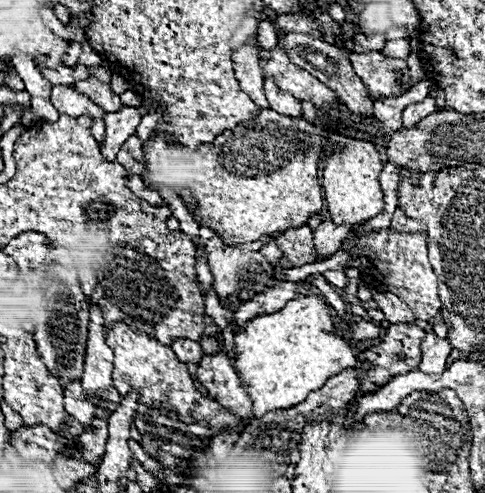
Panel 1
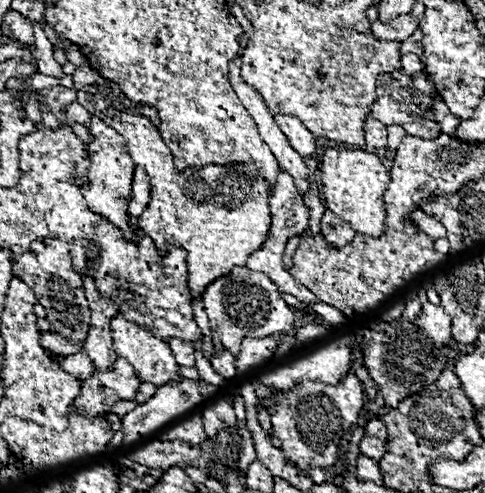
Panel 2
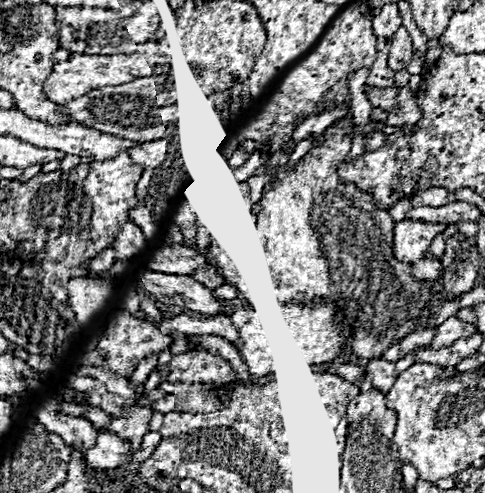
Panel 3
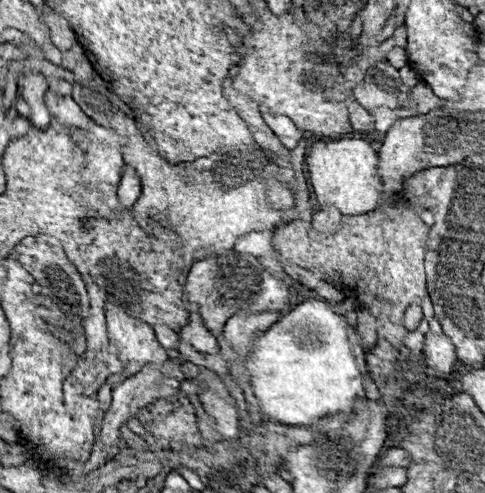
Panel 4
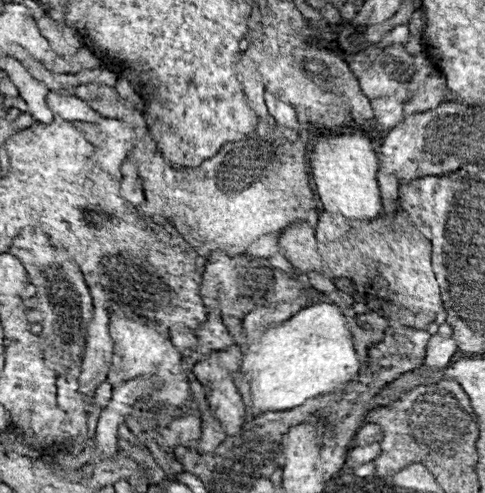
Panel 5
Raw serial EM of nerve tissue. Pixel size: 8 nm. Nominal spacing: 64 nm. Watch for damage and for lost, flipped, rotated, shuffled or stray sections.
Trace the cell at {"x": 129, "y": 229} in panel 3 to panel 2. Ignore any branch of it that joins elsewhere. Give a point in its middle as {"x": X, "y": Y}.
{"x": 183, "y": 351}

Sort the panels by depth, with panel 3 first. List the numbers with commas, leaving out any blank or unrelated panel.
3, 1, 5, 4, 2

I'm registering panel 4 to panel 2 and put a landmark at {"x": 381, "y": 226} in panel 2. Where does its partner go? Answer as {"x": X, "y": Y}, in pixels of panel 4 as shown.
{"x": 369, "y": 203}

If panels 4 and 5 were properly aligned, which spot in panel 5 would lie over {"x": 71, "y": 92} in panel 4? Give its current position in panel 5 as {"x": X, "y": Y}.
{"x": 75, "y": 92}

